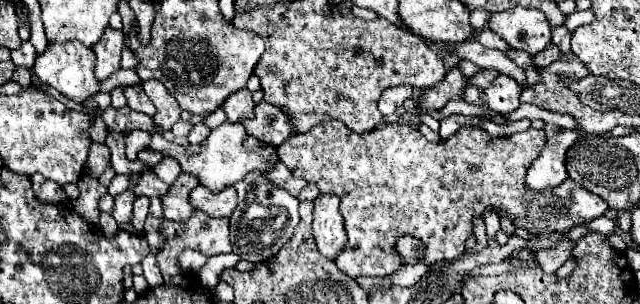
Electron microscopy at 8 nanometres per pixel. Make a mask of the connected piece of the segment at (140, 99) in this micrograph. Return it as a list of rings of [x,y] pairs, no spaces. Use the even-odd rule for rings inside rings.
[[[136,84],[136,86],[126,86],[124,88],[124,96],[128,100],[128,108],[130,110],[136,110],[136,112],[144,112],[148,116],[152,116],[156,112],[154,104],[148,100],[148,96],[144,94],[142,90],[142,84]]]

